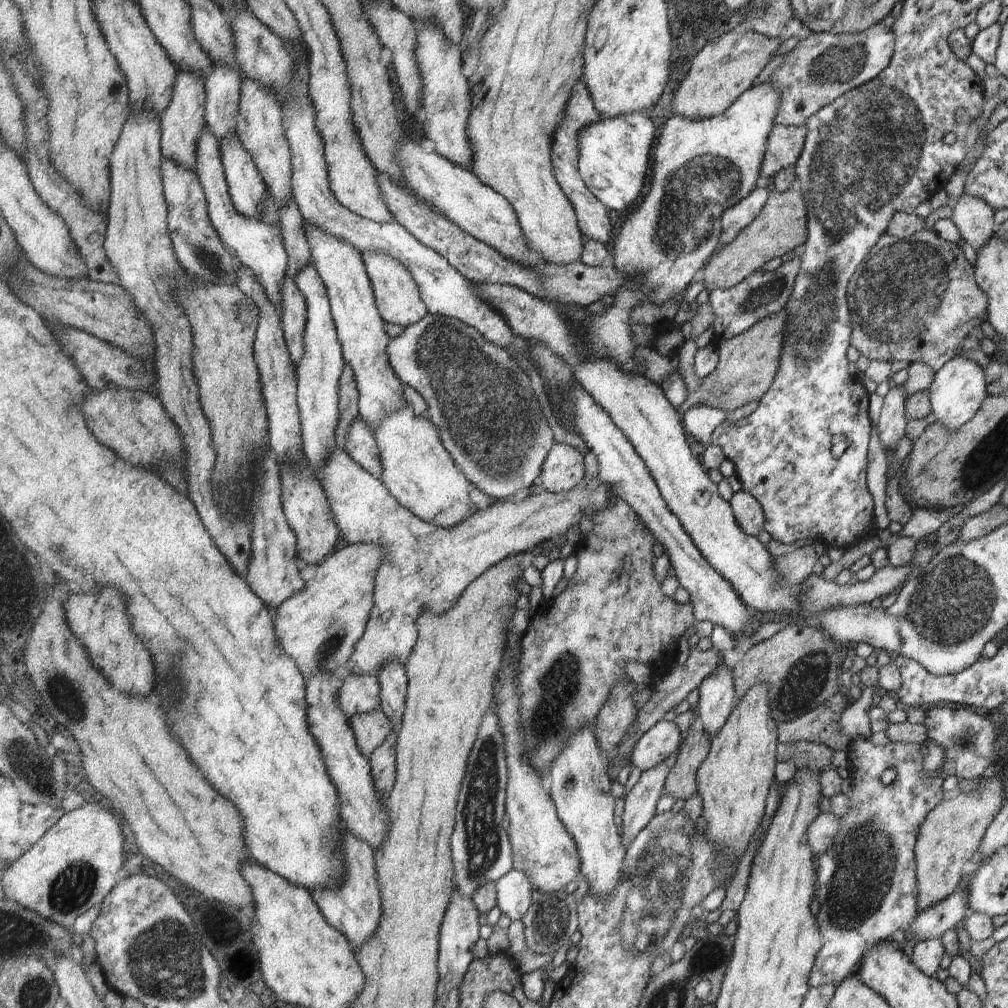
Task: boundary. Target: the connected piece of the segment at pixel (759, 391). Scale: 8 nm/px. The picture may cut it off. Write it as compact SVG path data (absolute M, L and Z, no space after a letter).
M785 308L775 314L758 320L749 330L721 341L716 350L718 363L715 370L708 374L699 388L688 395L685 402L679 406L681 418L685 412L695 405L707 405L711 408L733 411L750 400L759 400L769 388L771 381L778 371L778 362L782 349L782 336L786 325Z

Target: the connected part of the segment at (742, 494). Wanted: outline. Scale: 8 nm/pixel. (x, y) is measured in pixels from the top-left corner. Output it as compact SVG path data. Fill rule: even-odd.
M735 488L727 501L733 508L738 526L746 535L755 537L758 532L761 532L764 516L760 504L752 495L745 490Z

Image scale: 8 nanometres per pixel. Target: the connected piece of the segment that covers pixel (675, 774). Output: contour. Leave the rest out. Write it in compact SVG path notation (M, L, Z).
M691 727L680 748L677 762L666 780L665 794L688 801L697 792L698 766L710 750L709 734L703 728Z

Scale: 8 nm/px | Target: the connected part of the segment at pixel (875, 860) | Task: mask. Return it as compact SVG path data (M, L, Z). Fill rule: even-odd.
M857 737L849 744L847 750L847 764L848 770L851 770L852 790L847 794L847 800L850 804L848 811L842 816L838 817L838 827L835 836L832 840L832 845L821 854L814 856L815 862L815 878L814 878L814 898L819 904L819 912L814 916L815 920L818 921L818 931L822 938L822 945L817 951L815 962L811 967L808 976L808 986L816 987L827 983L834 984L835 986L840 983L845 977L848 977L855 964L857 964L862 952L870 946L873 946L877 941L885 941L889 938L890 934L895 932L905 933L909 928L910 924L915 920L917 913L920 911L917 906L916 896L916 878L915 878L915 861L914 861L914 850L913 846L916 841L917 831L919 830L920 824L923 819L927 816L927 813L938 803L941 802L942 791L939 774L941 770L935 775L928 775L923 770L922 765L922 754L920 753L921 743L898 743L897 741L889 741L882 745L874 745L871 741L863 737Z

